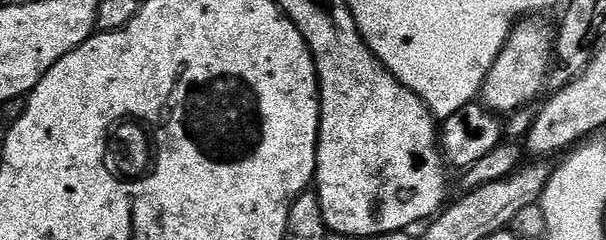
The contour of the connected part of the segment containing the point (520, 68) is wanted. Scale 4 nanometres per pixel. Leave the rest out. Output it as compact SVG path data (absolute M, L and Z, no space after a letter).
M525 17L509 30L508 40L498 57L492 60L492 68L484 75L484 84L478 92L479 102L490 111L495 111L501 117L507 117L521 109L527 108L536 98L541 98L540 90L545 90L548 82L548 72L554 63L554 31L543 23L540 17Z

